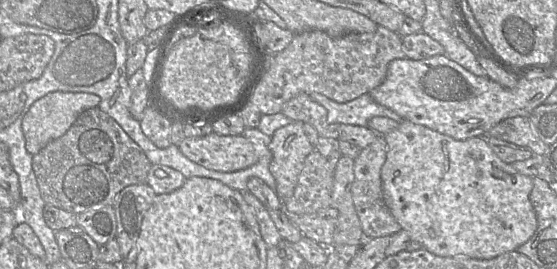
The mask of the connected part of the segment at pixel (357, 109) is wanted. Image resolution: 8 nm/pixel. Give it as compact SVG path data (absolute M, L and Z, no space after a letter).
M312 93L310 97L327 110L328 124L367 127L369 120L377 116L387 117L398 124L403 120L394 111L376 103L369 93L346 103L337 103L319 93Z

